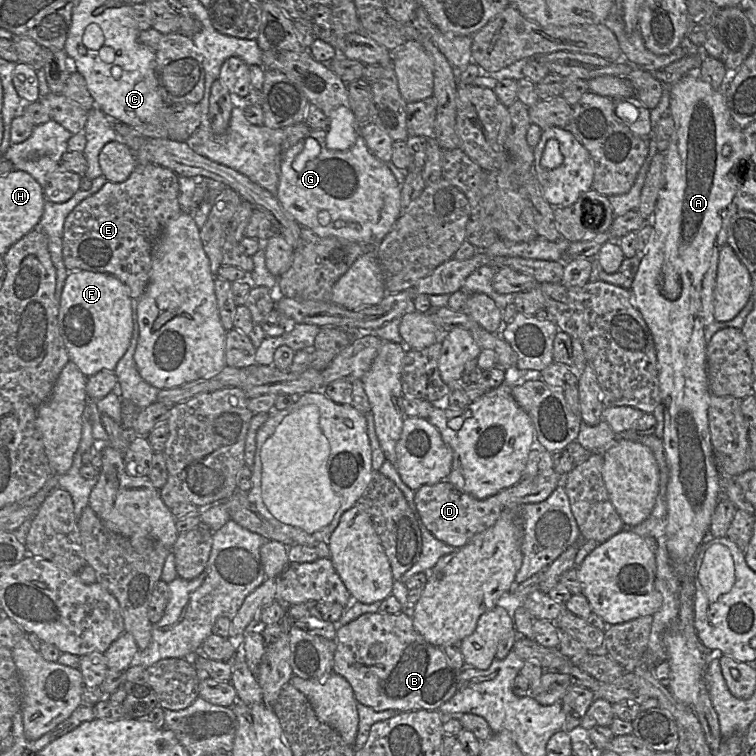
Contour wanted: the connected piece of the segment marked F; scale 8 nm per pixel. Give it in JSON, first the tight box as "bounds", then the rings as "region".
{"bounds":[59,270,133,377],"region":[[[73,270],[68,273],[68,276],[65,280],[65,284],[63,287],[63,291],[61,294],[61,298],[59,301],[59,327],[60,327],[60,334],[63,339],[63,342],[66,346],[66,349],[69,354],[70,361],[74,362],[79,370],[87,377],[93,376],[99,371],[106,369],[110,371],[115,371],[116,365],[118,361],[123,357],[126,353],[132,336],[133,336],[133,318],[132,318],[132,306],[131,306],[131,296],[130,296],[130,289],[127,285],[122,283],[118,278],[111,274],[107,273],[98,273],[86,270]]]}

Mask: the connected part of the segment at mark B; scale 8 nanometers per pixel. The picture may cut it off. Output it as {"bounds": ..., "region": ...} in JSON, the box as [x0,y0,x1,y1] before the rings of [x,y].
{"bounds":[333,613,462,711],"region":[[[366,613],[337,629],[333,673],[344,677],[351,685],[357,702],[375,711],[415,710],[437,711],[456,693],[462,670],[453,668],[443,648],[428,643],[413,626],[412,617],[398,614]]]}

